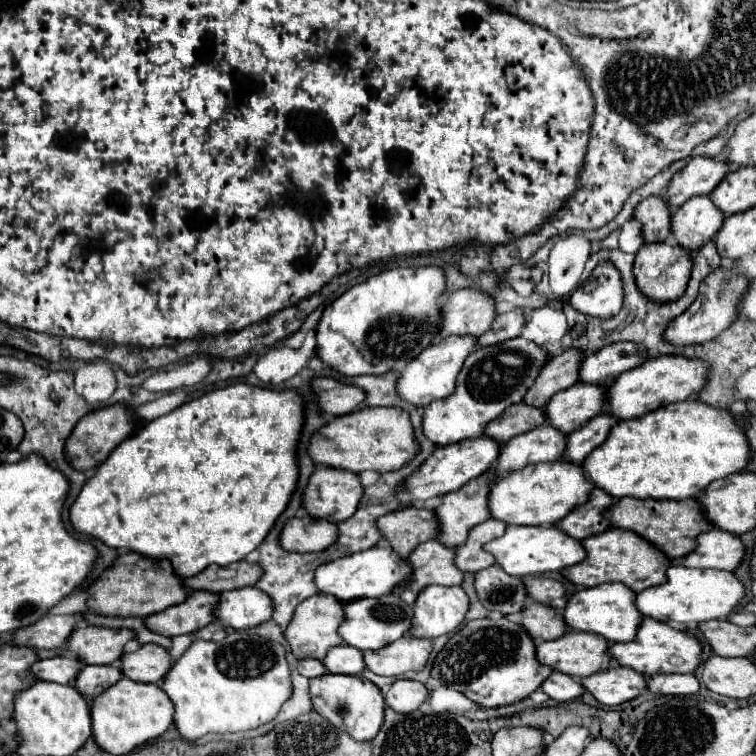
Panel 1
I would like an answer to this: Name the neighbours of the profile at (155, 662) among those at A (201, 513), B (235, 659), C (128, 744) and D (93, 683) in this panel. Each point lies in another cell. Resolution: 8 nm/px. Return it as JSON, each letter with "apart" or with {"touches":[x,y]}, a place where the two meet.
{"A":"apart","B":{"touches":[166,673]},"C":{"touches":[140,682]},"D":{"touches":[120,669]}}

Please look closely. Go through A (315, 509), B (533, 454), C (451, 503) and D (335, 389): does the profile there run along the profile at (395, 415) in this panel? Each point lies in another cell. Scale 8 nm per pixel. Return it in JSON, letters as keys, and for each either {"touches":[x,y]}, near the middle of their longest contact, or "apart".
{"A":{"touches":[338,468]},"B":"apart","C":"apart","D":{"touches":[346,414]}}

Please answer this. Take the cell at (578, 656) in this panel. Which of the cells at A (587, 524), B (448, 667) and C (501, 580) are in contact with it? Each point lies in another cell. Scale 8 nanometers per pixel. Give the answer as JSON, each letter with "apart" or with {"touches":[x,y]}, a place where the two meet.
{"A":"apart","B":{"touches":[538,659]},"C":"apart"}

